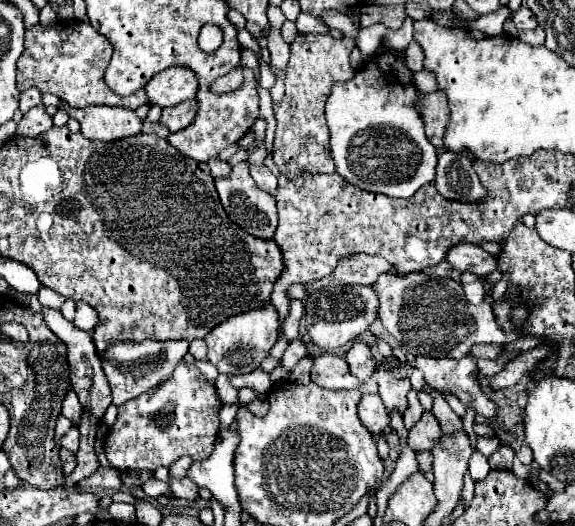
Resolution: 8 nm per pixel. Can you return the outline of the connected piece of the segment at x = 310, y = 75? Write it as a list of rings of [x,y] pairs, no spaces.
[[[299,33],[291,43],[291,63],[287,63],[285,97],[275,105],[275,143],[273,161],[279,171],[293,179],[301,173],[333,173],[335,163],[329,149],[329,129],[325,121],[325,101],[331,85],[353,77],[349,53],[355,39],[335,39],[329,33]]]

